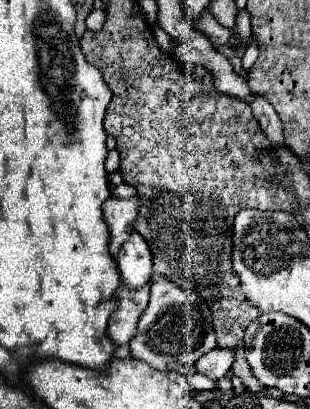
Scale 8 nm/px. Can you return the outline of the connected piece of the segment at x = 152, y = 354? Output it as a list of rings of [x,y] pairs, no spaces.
[[[153,277],[151,285],[151,301],[149,307],[143,311],[135,339],[131,339],[129,349],[135,359],[149,363],[153,369],[159,371],[177,371],[183,365],[193,365],[201,355],[211,351],[215,341],[215,329],[211,323],[211,311],[201,297],[187,293],[181,287],[175,287],[165,277]]]

